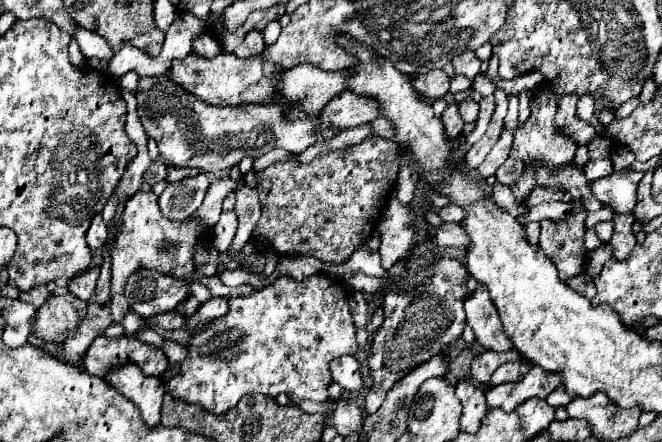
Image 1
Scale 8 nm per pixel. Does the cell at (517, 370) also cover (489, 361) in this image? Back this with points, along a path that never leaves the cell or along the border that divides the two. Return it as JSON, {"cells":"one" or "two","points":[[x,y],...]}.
{"cells":"two","points":[[490,383],[493,373],[499,367],[501,367],[501,365],[510,362],[524,360]]}

